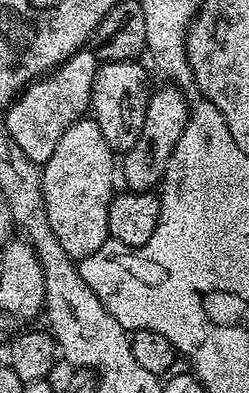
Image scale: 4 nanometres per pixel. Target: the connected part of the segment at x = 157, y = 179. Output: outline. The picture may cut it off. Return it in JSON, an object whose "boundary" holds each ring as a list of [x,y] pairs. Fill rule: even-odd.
{"boundary":[[[162,85],[151,94],[148,109],[144,117],[144,129],[140,137],[136,137],[136,145],[124,152],[120,159],[120,179],[128,191],[153,192],[161,184],[166,175],[166,166],[176,149],[176,141],[180,141],[180,133],[184,133],[186,122],[192,114],[192,108],[186,104],[181,90],[174,85]]]}

